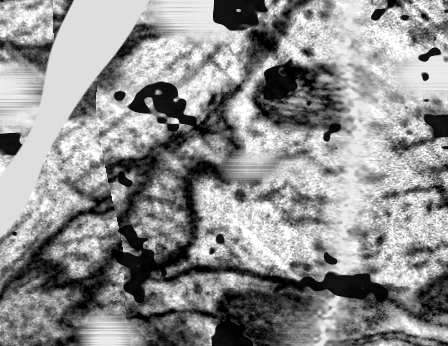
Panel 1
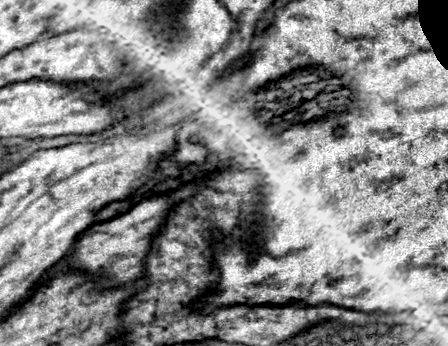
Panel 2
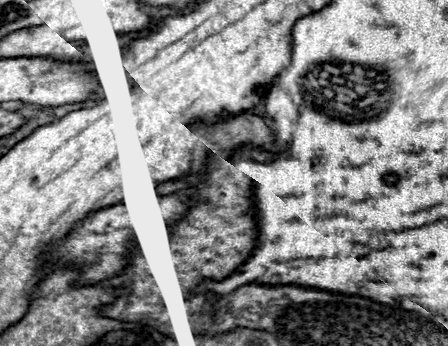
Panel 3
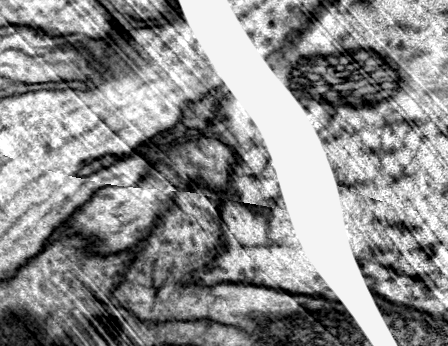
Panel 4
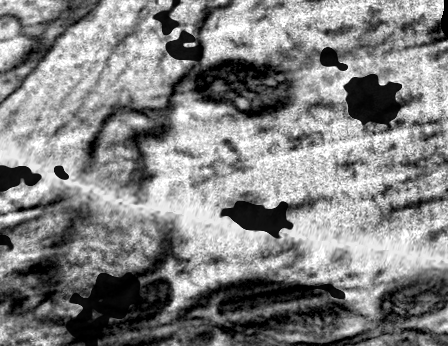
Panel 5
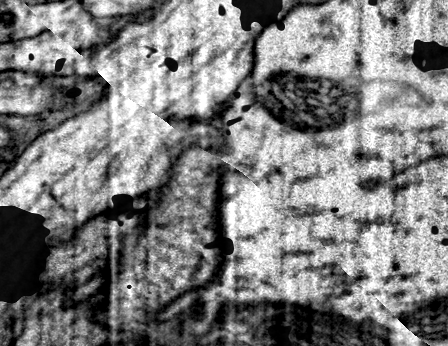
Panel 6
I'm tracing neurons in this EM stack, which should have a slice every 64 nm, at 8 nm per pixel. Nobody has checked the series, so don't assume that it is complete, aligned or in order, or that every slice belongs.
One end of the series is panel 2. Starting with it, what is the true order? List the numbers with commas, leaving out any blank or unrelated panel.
2, 4, 1, 3, 6, 5

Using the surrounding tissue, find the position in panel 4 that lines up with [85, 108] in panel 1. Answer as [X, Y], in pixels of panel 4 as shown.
[70, 76]

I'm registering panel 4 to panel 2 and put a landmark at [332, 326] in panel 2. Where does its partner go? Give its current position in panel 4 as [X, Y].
[341, 318]

